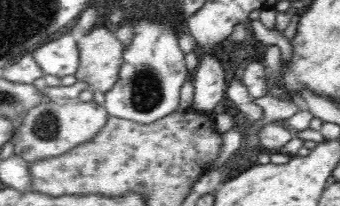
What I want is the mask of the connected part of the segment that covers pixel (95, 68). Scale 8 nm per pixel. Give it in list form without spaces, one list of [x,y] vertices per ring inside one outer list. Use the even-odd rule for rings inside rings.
[[[109,26],[93,28],[88,33],[77,38],[79,50],[79,66],[75,72],[76,80],[85,82],[92,92],[107,93],[119,79],[123,63],[124,46]]]

